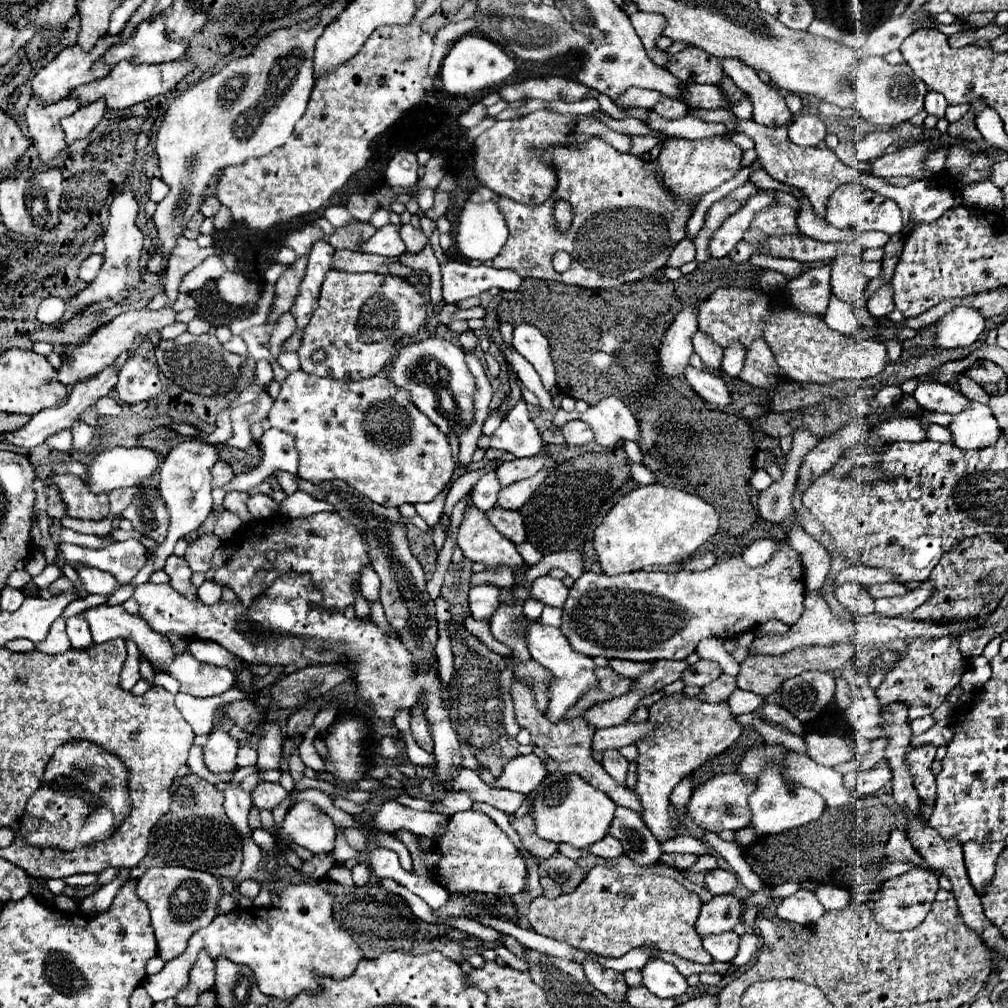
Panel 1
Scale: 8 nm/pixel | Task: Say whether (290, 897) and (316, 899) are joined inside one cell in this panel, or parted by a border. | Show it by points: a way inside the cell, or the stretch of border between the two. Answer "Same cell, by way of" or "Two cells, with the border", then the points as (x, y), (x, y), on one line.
Same cell, by way of (304, 891)

